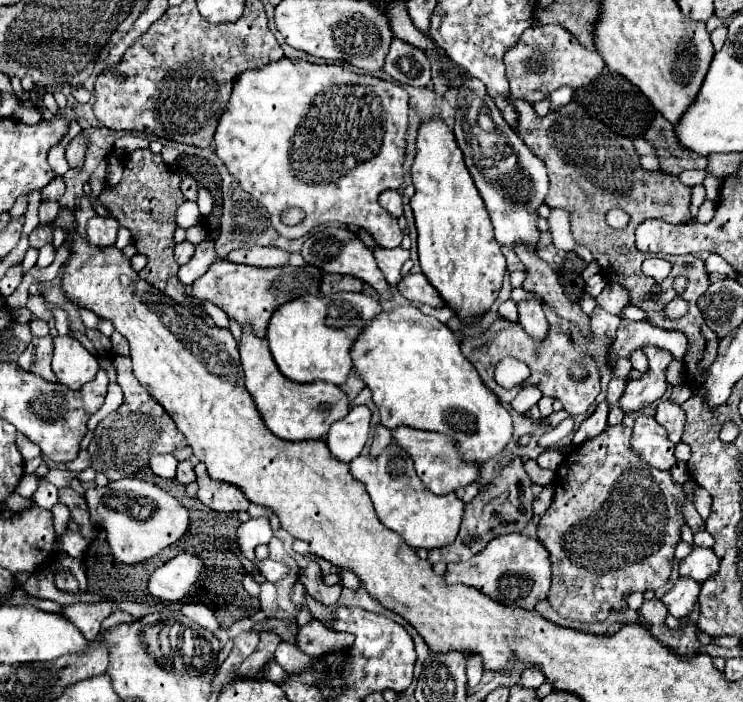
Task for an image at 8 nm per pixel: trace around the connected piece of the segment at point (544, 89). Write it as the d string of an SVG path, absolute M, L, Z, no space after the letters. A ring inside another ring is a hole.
M532 25L528 27L528 31L524 31L524 35L520 37L520 41L516 43L516 47L510 47L504 55L504 65L506 65L506 77L510 83L510 91L516 99L524 99L528 103L540 103L544 101L552 91L556 91L558 87L572 87L572 89L580 89L586 87L594 77L598 77L604 69L604 59L596 53L590 51L586 47L582 47L574 35L570 35L568 31L564 31L562 27L556 25Z

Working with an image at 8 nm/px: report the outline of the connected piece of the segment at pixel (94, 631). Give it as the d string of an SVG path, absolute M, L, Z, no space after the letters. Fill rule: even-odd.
M100 601L100 603L72 603L72 605L64 605L62 607L62 615L80 629L80 633L86 639L96 639L100 635L100 625L102 621L114 611L116 607L108 601Z

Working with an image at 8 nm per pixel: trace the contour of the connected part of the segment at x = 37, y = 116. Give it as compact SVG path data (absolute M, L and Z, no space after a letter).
M18 97L22 101L22 108L14 112L14 117L23 123L33 125L40 122L43 118L42 112L32 103Z

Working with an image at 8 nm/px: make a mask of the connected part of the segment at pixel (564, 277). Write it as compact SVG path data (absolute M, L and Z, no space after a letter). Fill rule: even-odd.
M572 251L566 253L564 261L558 267L560 285L564 287L564 293L570 301L578 301L584 293L584 279L582 279L584 267L586 267L586 261Z

